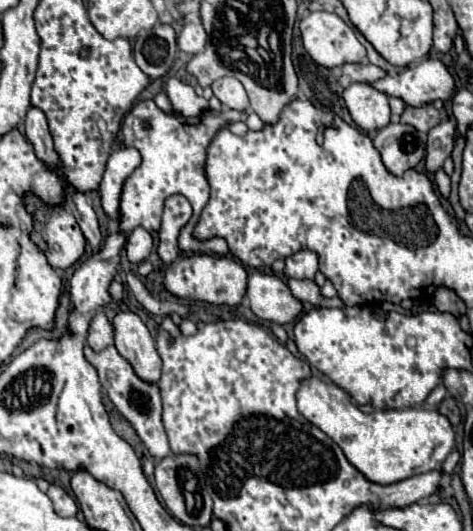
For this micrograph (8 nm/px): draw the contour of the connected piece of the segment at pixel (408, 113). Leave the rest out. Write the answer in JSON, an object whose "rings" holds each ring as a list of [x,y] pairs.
{"rings":[[[427,104],[427,106],[419,106],[419,108],[411,108],[407,106],[403,116],[401,116],[401,122],[403,124],[411,124],[415,126],[417,130],[431,130],[435,124],[439,124],[441,116],[439,116],[439,110],[433,106],[433,104]]]}

